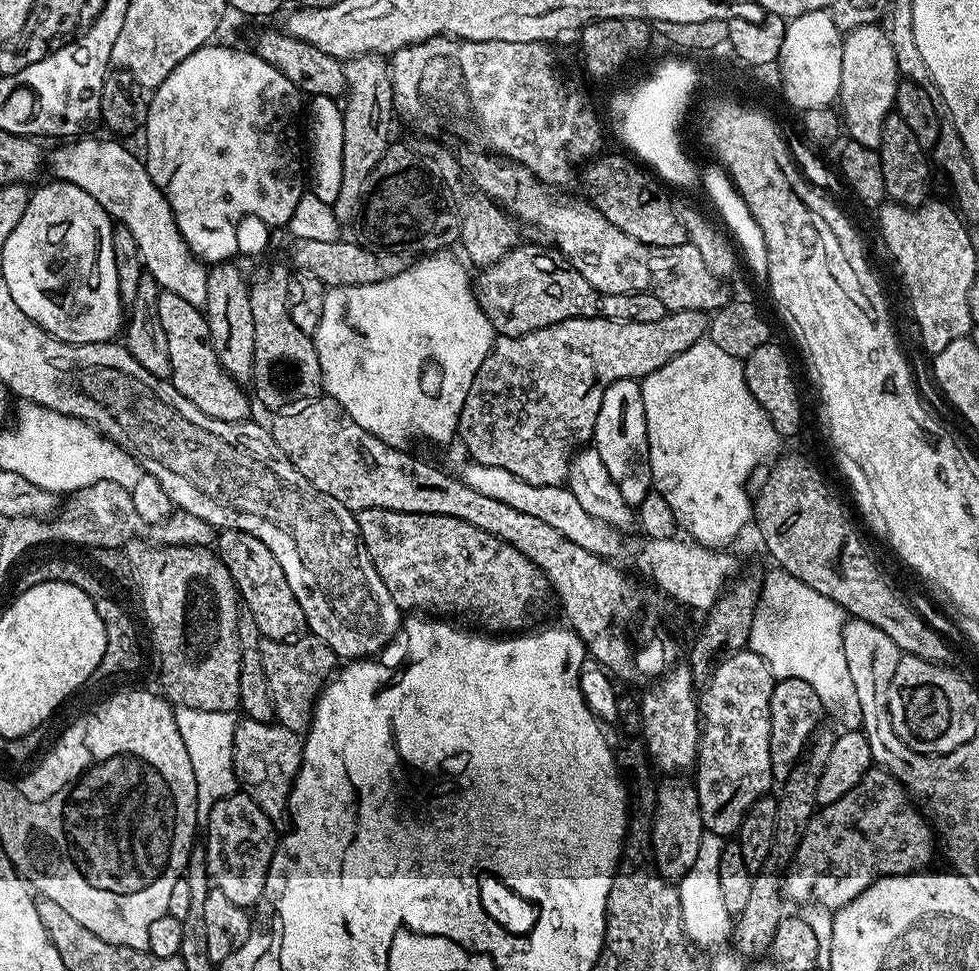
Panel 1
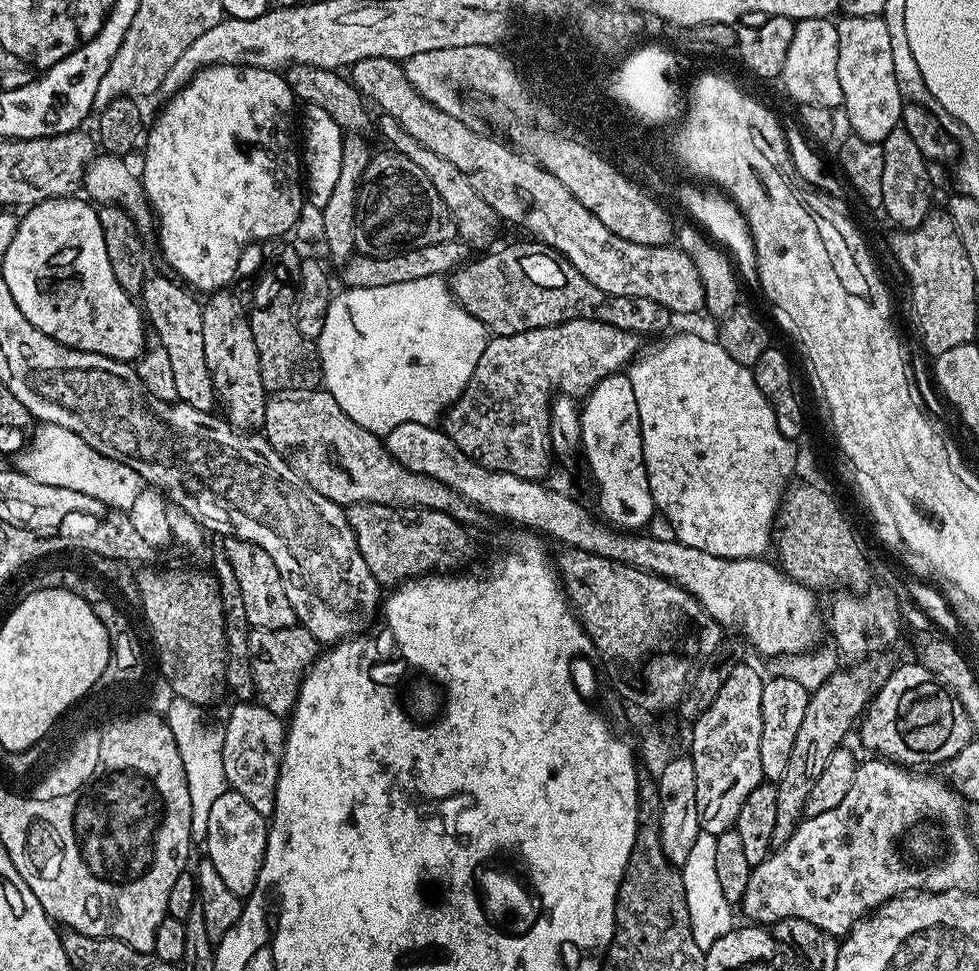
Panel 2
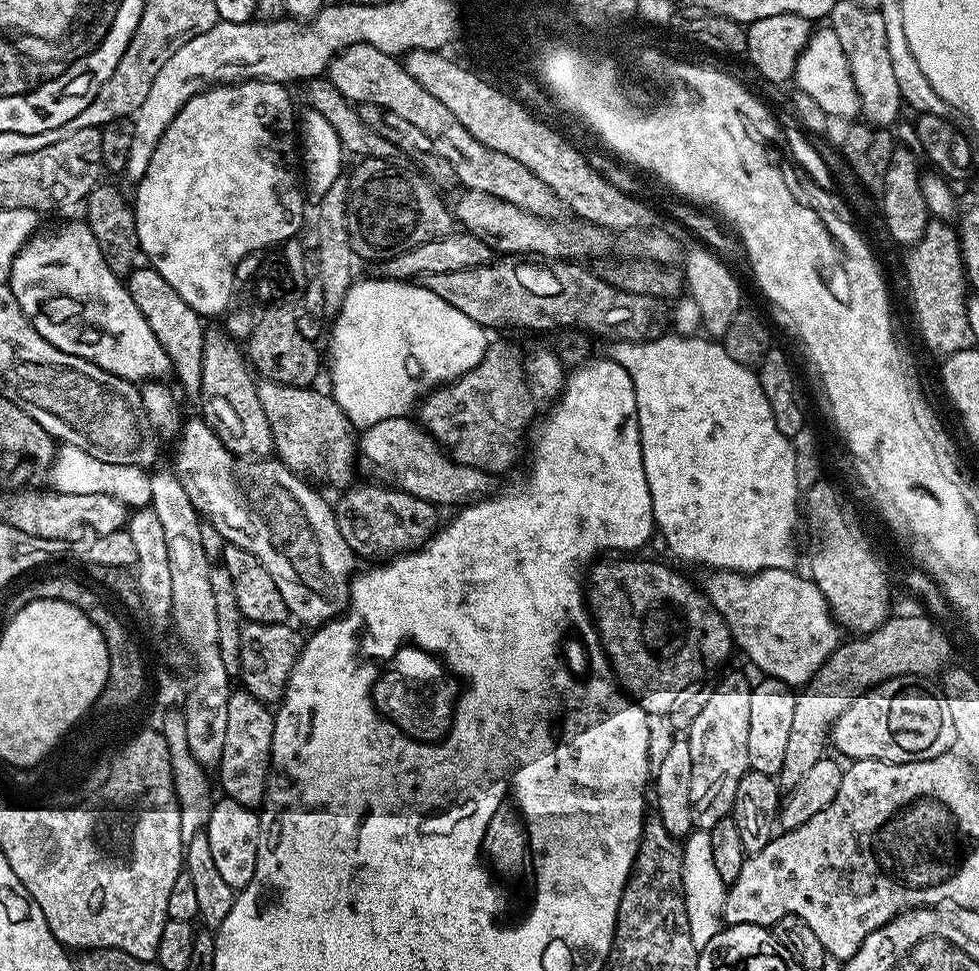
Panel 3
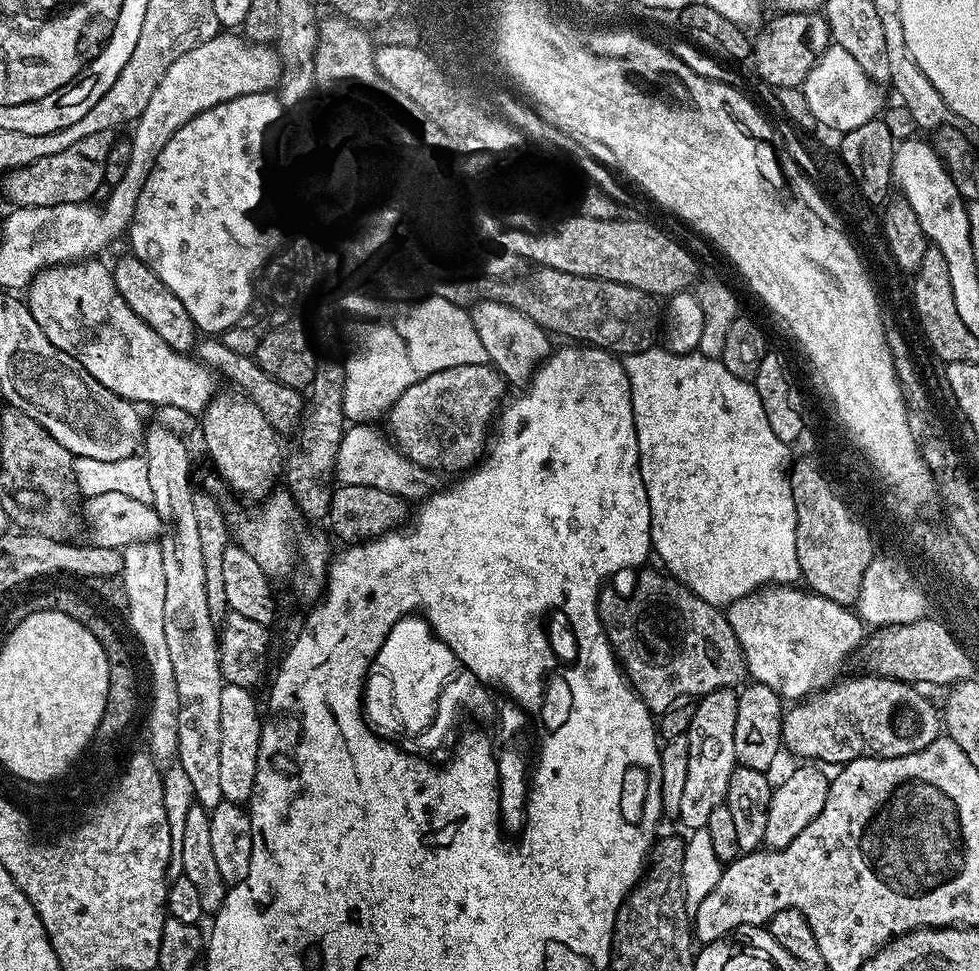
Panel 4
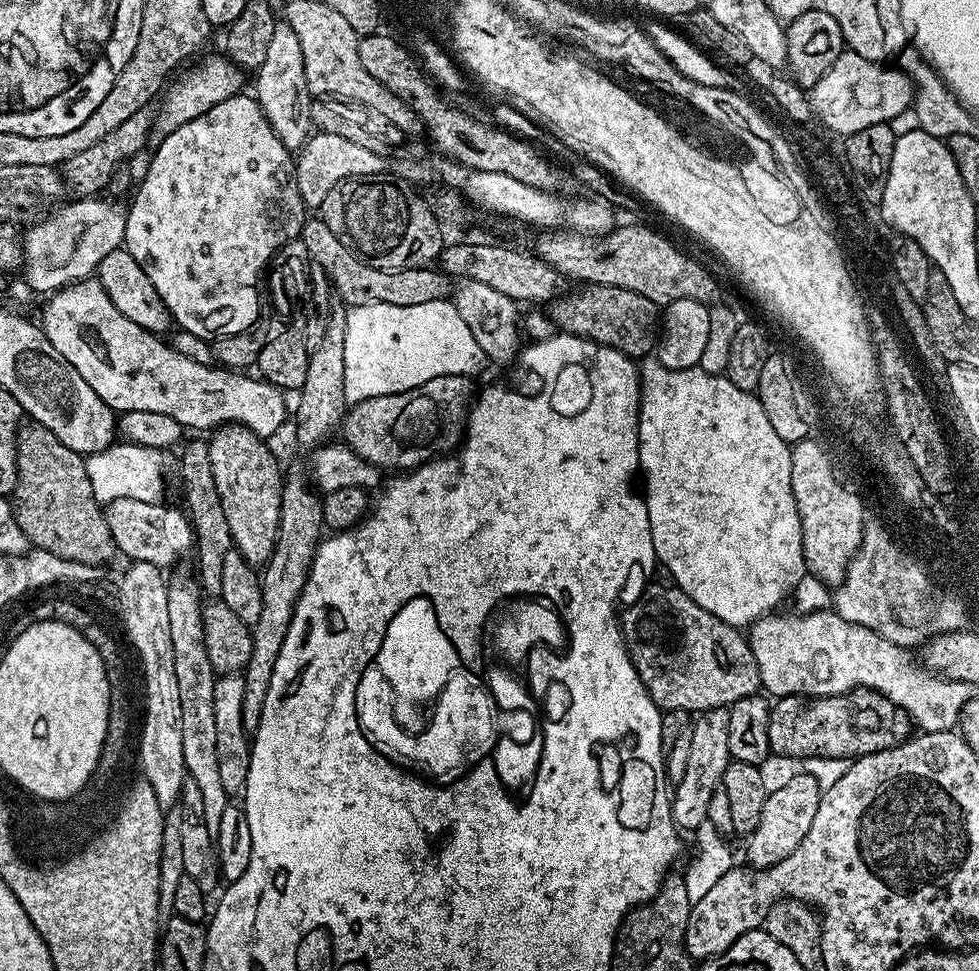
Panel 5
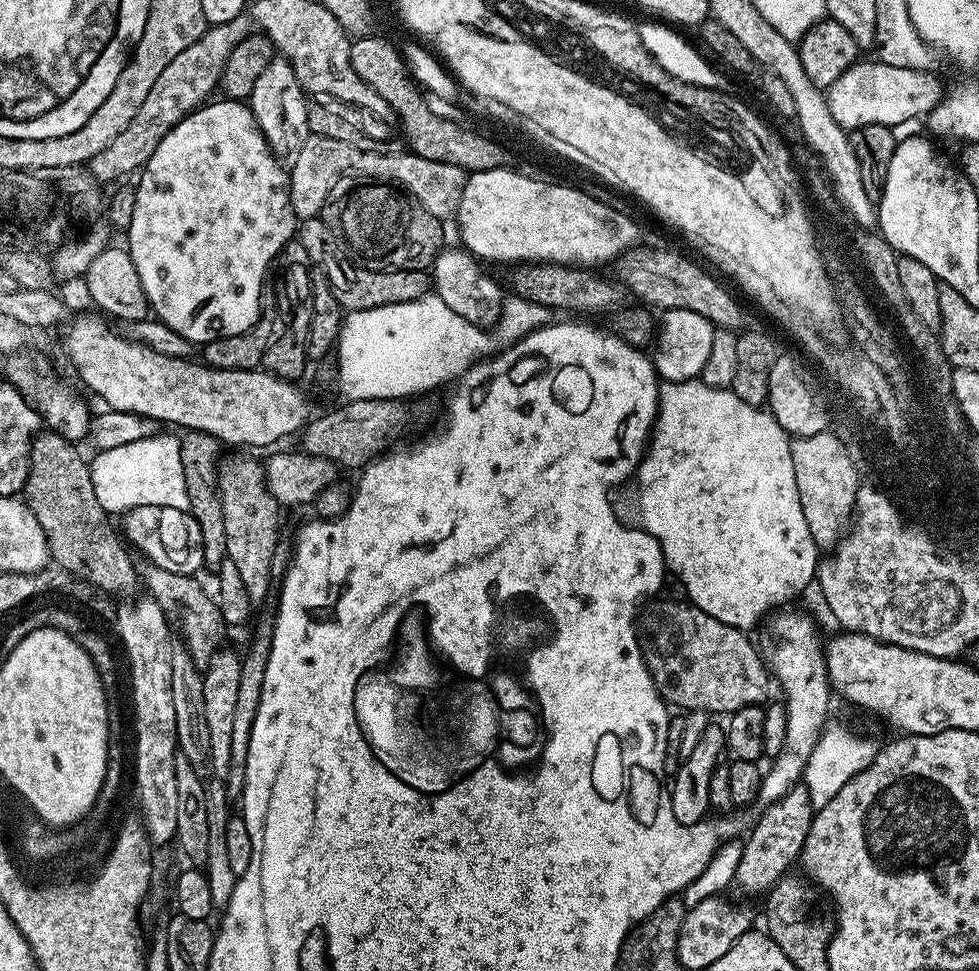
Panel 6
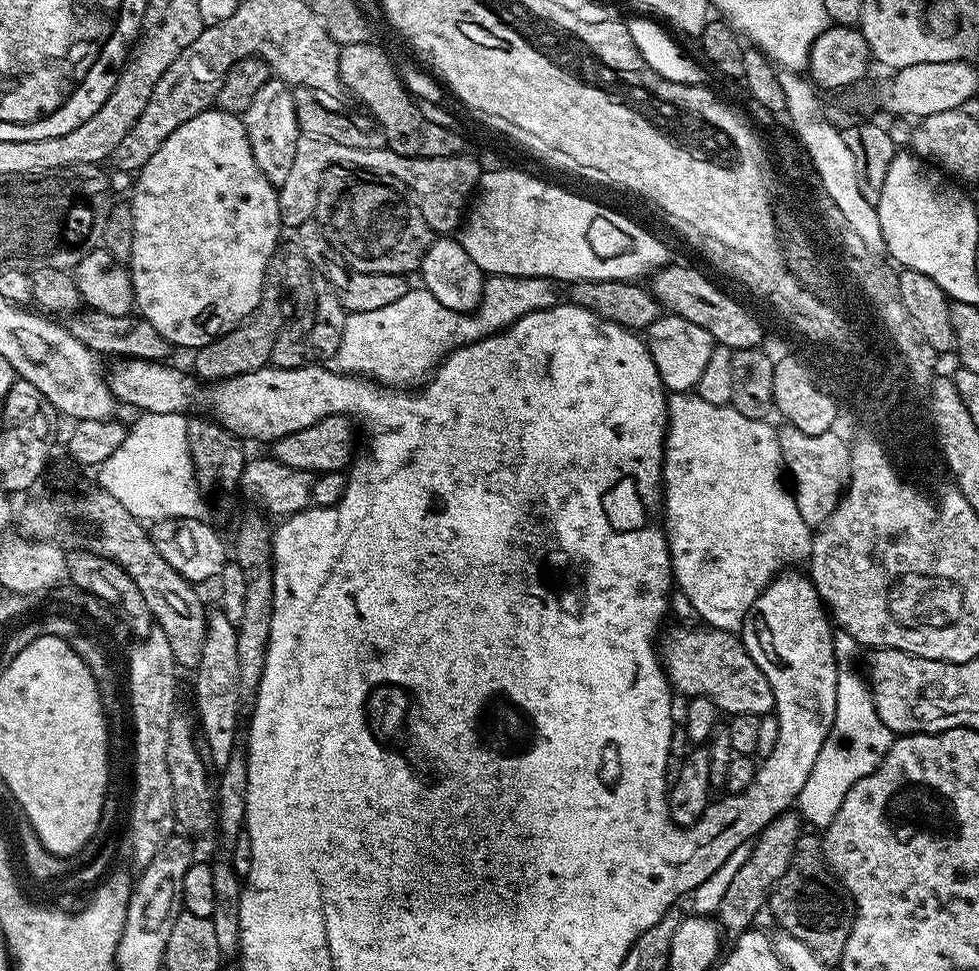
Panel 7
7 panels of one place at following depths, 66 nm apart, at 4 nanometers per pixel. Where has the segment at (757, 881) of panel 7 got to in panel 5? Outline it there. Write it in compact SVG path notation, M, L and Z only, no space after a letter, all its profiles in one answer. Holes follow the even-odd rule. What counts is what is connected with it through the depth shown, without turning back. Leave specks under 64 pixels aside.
M800 770L797 776L790 777L777 788L775 785L768 793L766 806L762 806L760 825L747 837L747 863L753 868L769 868L782 862L782 858L790 858L790 854L798 850L798 842L802 842L810 826L814 826L814 814L818 814L821 795L820 783L806 770Z

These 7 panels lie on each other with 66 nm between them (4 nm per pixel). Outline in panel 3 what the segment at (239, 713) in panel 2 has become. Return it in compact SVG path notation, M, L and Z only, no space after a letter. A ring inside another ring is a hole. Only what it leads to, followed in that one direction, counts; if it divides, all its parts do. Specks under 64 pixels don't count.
M243 690L231 693L227 705L226 740L218 767L220 788L227 799L242 802L242 806L259 809L268 788L268 769L272 762L274 712L267 704Z

